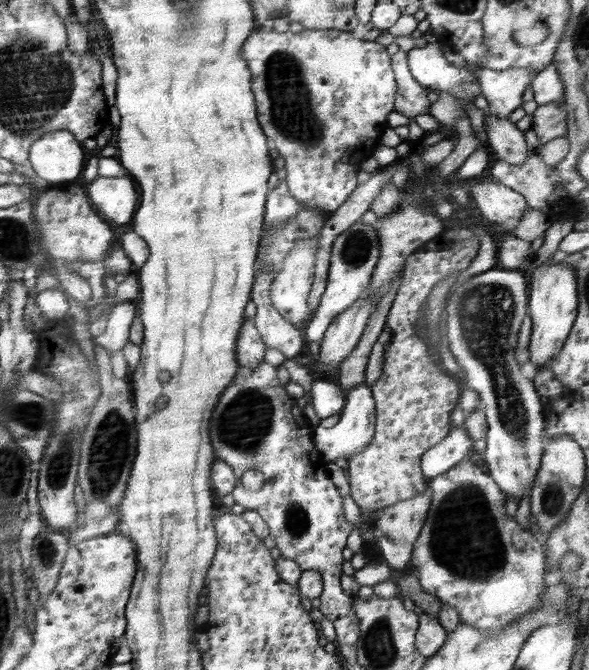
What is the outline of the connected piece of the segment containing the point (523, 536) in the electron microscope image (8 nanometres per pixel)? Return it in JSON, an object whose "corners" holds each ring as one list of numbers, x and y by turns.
{"corners":[[468,458,444,474,429,479,429,482,432,504,414,543,409,563,418,569,422,588,446,605,456,608,462,623,474,625,480,631,489,630,490,633,540,607,546,587,546,551,543,542,536,540,533,533,522,530,510,516,506,516,506,493,500,489,499,483,478,466,470,464]]}

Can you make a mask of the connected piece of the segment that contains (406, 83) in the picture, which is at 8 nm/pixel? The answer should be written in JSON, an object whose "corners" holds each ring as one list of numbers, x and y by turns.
{"corners":[[398,48,392,55,392,66,399,83,396,112,409,119,418,114,430,114,430,105,433,101,432,91,422,86,412,76,408,64,408,53]]}

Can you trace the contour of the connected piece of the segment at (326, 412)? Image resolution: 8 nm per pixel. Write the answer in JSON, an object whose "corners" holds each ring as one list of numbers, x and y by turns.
{"corners":[[315,377,311,384,310,395,318,418,328,418,346,408,344,394,338,388,338,384,334,384,334,379]]}

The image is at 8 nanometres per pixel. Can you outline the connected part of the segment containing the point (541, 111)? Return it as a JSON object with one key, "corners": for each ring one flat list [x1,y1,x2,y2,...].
{"corners":[[550,102,546,105,537,105,532,115,531,129,534,130,539,145,567,136,567,112,563,104]]}

